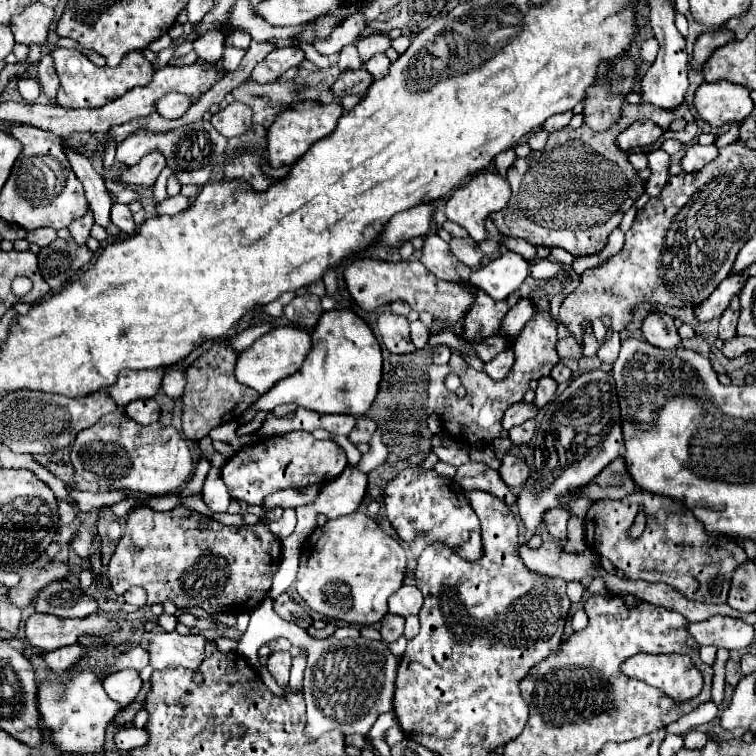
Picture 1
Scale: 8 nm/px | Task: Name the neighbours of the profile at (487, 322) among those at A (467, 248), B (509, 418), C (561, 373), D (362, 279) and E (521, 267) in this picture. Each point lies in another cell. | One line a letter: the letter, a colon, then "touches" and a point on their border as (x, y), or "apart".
A: apart
B: apart
C: apart
D: touches (473, 306)
E: touches (492, 297)

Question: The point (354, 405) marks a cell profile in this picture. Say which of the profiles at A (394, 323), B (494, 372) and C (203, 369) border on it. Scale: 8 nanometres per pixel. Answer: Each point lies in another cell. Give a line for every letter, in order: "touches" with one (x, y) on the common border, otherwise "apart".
A: touches (379, 339)
B: apart
C: touches (248, 407)

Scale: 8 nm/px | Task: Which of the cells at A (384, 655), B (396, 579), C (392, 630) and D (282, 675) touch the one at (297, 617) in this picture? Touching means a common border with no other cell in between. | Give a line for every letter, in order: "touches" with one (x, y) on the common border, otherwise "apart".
A: touches (285, 620)
B: touches (304, 605)
C: apart
D: apart

